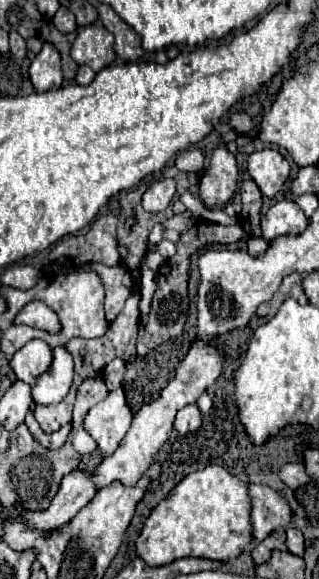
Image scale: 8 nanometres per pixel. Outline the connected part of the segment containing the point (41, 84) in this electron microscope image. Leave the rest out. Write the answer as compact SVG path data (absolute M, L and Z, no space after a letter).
M44 43L42 51L32 59L30 81L36 91L48 91L62 87L60 53L52 43Z

